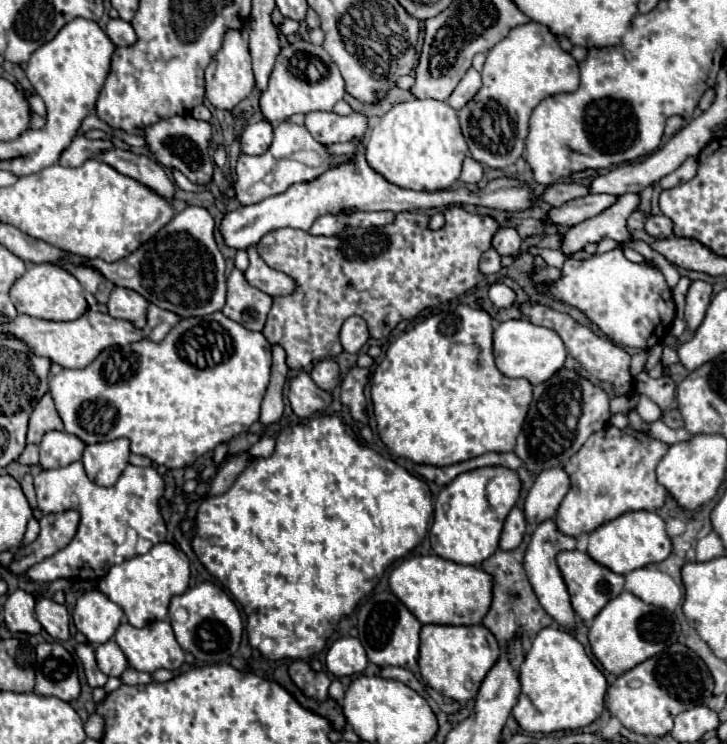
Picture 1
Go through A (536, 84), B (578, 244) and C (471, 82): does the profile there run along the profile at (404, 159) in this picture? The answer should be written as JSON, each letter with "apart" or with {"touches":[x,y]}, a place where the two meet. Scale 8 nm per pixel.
{"A":{"touches":[462,133]},"B":"apart","C":{"touches":[451,106]}}

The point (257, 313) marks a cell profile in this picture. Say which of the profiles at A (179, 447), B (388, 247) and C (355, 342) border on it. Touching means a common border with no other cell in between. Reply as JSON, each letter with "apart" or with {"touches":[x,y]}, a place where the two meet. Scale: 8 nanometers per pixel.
{"A":{"touches":[238,323]},"B":{"touches":[267,314]},"C":"apart"}

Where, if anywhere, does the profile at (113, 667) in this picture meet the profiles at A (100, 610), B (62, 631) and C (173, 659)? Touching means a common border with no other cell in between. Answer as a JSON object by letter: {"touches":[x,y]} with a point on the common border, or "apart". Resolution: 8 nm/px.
{"A":{"touches":[104,642]},"B":"apart","C":{"touches":[122,651]}}

